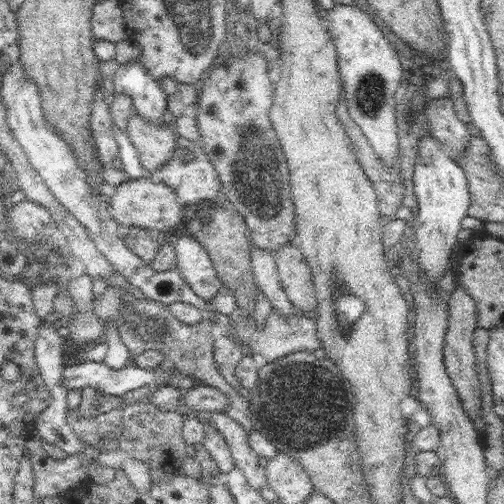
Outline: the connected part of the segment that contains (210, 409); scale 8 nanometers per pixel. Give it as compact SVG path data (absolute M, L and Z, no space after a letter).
M195 384L191 390L181 392L181 402L177 402L177 404L187 406L195 412L213 414L213 412L225 412L227 396L207 384Z

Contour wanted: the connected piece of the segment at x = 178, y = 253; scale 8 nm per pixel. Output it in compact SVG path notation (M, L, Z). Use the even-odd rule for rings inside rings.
M183 236L175 242L175 264L183 282L189 284L201 300L213 300L221 288L221 282L215 276L207 250L199 244L197 238Z

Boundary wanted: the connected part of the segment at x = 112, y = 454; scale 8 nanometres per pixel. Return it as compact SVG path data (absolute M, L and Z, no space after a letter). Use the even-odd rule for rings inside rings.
M119 448L109 450L109 452L101 452L95 462L101 464L103 468L121 468L123 474L127 476L127 480L131 482L131 486L137 490L137 494L145 494L153 486L147 462L133 458L131 454L119 450Z

